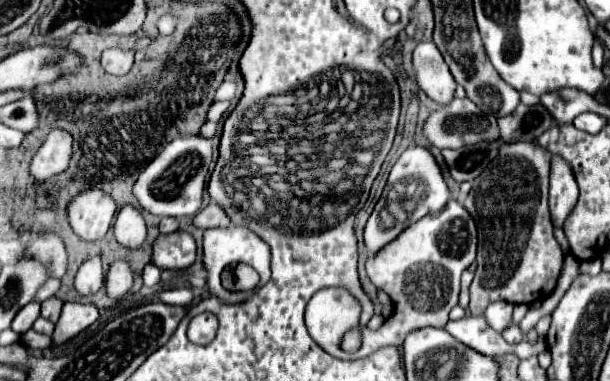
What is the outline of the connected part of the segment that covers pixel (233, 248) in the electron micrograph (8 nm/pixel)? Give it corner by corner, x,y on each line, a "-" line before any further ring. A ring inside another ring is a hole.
227,226
227,228
213,228
213,230
205,230
203,232
203,268
207,272
207,288
209,288
209,294
219,298
221,302
225,304
241,304
249,298
249,292
227,292
223,286
221,286
221,272
227,268
227,266
235,266
239,262
245,262
249,266
253,266
261,280
259,280
259,286
267,284
269,276
271,276
271,268
269,268
269,248
267,244
255,236
255,232
243,228
243,226

